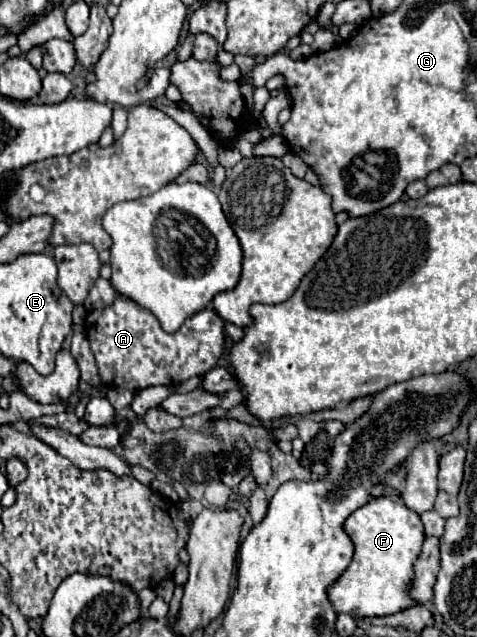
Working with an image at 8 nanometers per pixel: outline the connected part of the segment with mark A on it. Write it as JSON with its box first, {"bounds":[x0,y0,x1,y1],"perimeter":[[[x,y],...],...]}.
{"bounds":[85,295,225,393],"perimeter":[[[117,295],[115,301],[103,309],[89,311],[85,317],[85,331],[101,381],[133,393],[153,385],[175,387],[191,377],[205,375],[215,367],[225,347],[223,319],[213,309],[203,309],[191,315],[179,331],[165,333],[149,309],[123,295]]]}

